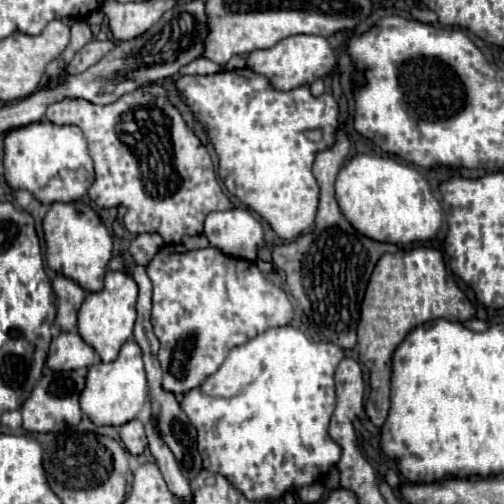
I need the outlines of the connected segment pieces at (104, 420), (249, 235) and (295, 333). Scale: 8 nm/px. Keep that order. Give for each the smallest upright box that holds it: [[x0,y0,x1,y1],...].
[[82,341,148,425],[204,209,262,261],[182,325,344,501]]

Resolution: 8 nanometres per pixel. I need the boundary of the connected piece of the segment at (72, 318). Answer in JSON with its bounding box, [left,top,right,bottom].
[52,275,86,331]

